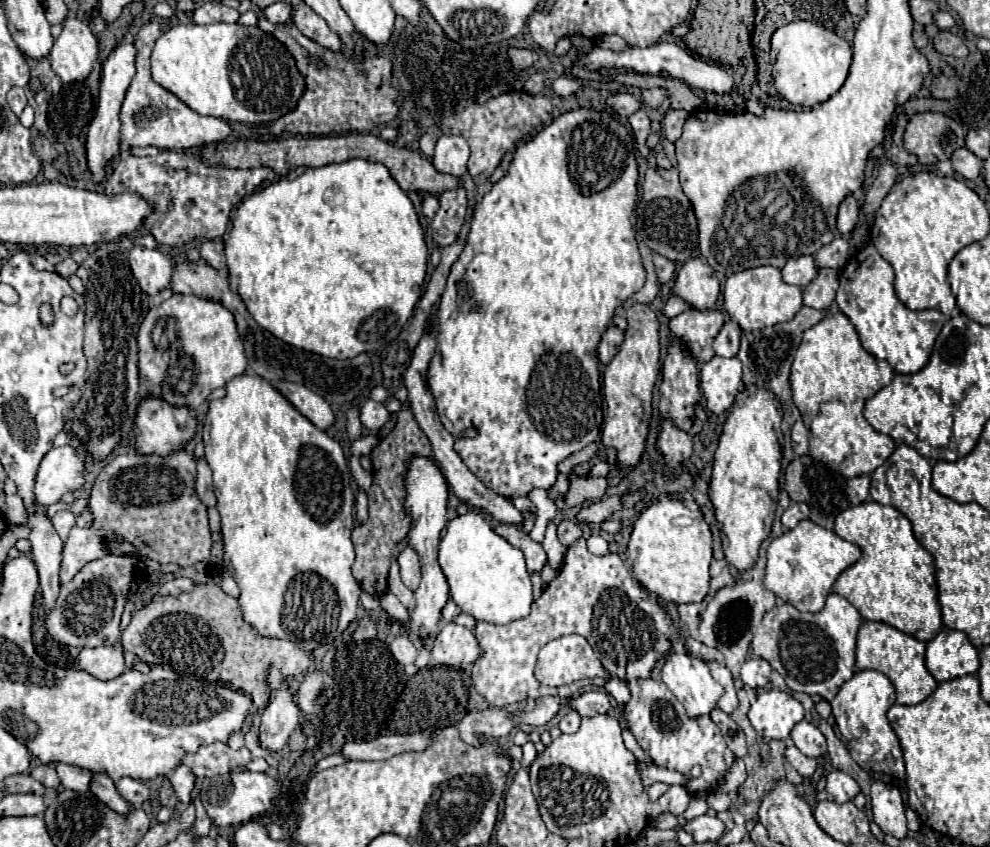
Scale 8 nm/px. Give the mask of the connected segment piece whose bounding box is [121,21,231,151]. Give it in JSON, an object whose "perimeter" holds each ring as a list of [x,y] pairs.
{"perimeter":[[[149,21],[147,25],[141,27],[139,37],[135,41],[137,47],[137,73],[127,89],[123,107],[121,107],[121,143],[129,147],[157,147],[157,149],[175,149],[175,151],[185,151],[185,149],[195,149],[201,145],[217,143],[223,141],[229,133],[231,127],[217,117],[203,117],[189,109],[181,99],[177,99],[173,93],[163,89],[151,79],[151,67],[149,67],[149,55],[153,51],[155,41],[161,37],[163,29],[157,21]]]}

